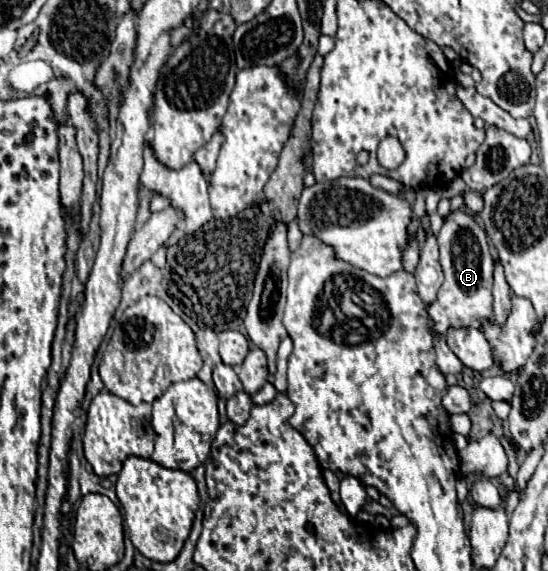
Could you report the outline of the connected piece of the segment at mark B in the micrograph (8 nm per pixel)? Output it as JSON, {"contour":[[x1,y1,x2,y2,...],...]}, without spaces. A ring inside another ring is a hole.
{"contour":[[451,212,445,218,445,224,437,236,441,250,441,266,445,274,445,282,437,292,433,304,427,306,427,314,433,320,435,332,435,352,437,366,443,374,459,374,463,370,461,360,447,346,447,330,449,328,479,328,483,330,485,322,495,320,493,316,493,258,489,250,489,240,485,230,467,214,467,212]]}

